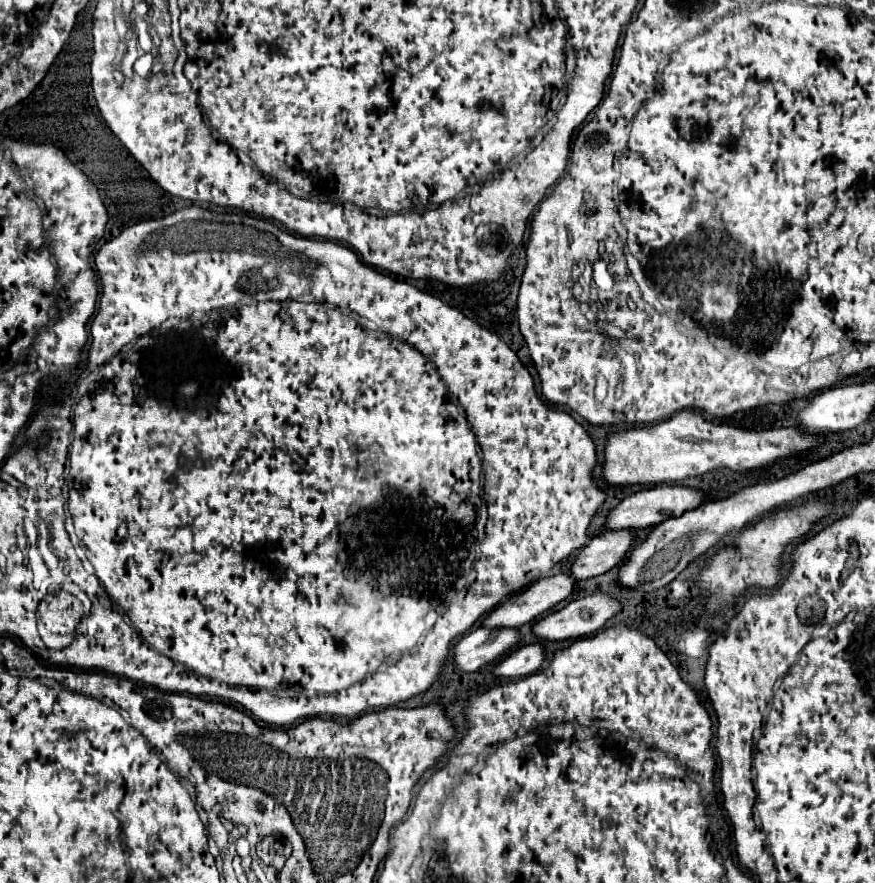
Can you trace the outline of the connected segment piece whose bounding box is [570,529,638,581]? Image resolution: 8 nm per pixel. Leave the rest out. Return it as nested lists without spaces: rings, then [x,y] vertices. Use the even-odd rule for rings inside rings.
[[[636,529],[604,531],[590,539],[586,547],[580,549],[578,559],[574,561],[570,573],[580,579],[590,579],[610,571],[626,559],[626,553],[638,541]]]

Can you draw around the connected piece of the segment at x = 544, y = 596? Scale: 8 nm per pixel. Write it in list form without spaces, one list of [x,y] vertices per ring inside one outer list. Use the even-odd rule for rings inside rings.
[[[566,571],[548,579],[540,579],[522,593],[500,603],[486,619],[484,627],[522,627],[532,619],[568,599],[574,591],[576,579]]]

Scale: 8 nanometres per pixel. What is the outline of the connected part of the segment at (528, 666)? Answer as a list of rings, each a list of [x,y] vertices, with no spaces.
[[[532,643],[512,651],[496,669],[498,677],[526,677],[536,673],[546,659],[546,649],[542,643]]]

